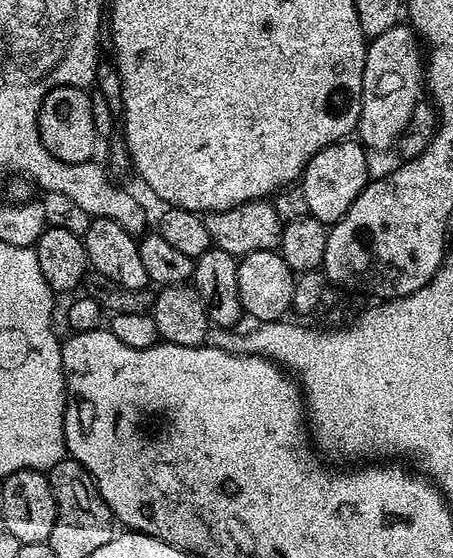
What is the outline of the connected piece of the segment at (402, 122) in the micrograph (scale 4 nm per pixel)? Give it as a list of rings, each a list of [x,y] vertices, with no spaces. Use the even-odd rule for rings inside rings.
[[[392,25],[390,30],[373,37],[368,44],[363,67],[360,106],[356,115],[356,134],[367,149],[389,150],[410,120],[422,94],[424,60],[421,45],[411,27]]]

